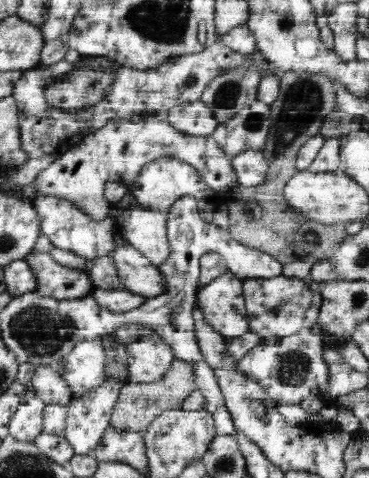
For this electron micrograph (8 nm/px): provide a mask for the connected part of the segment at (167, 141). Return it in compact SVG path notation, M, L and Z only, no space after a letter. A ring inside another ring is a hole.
M146 116L112 120L86 134L78 143L61 153L44 171L38 174L38 195L54 196L69 201L70 205L96 223L108 221L114 206L106 199L108 183L129 185L133 175L148 160L158 156L178 156L196 167L208 186L218 195L236 185L229 156L222 151L213 136L198 137L178 131L165 117Z

